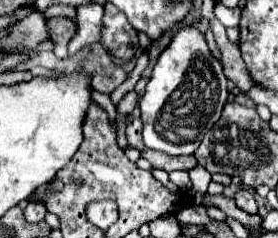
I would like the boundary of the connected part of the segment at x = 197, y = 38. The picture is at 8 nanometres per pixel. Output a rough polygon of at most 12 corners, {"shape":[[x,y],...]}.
{"shape":[[196,27],[160,53],[140,101],[144,145],[192,155],[228,99]]}

